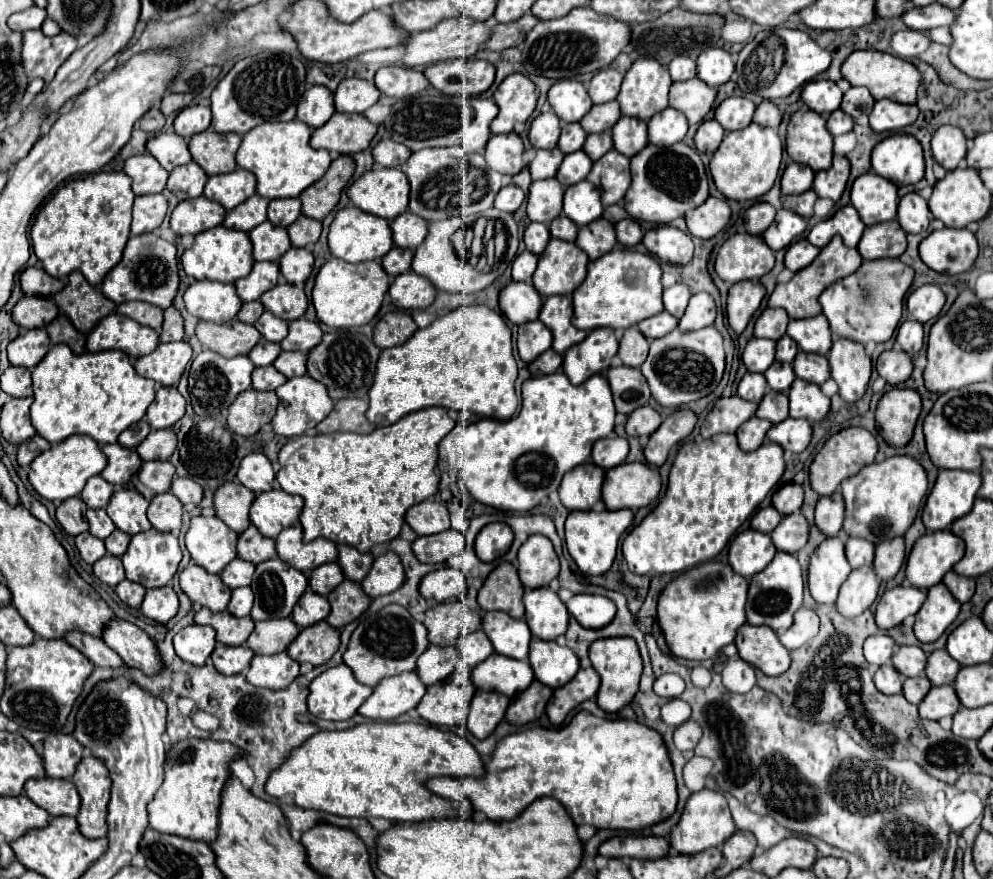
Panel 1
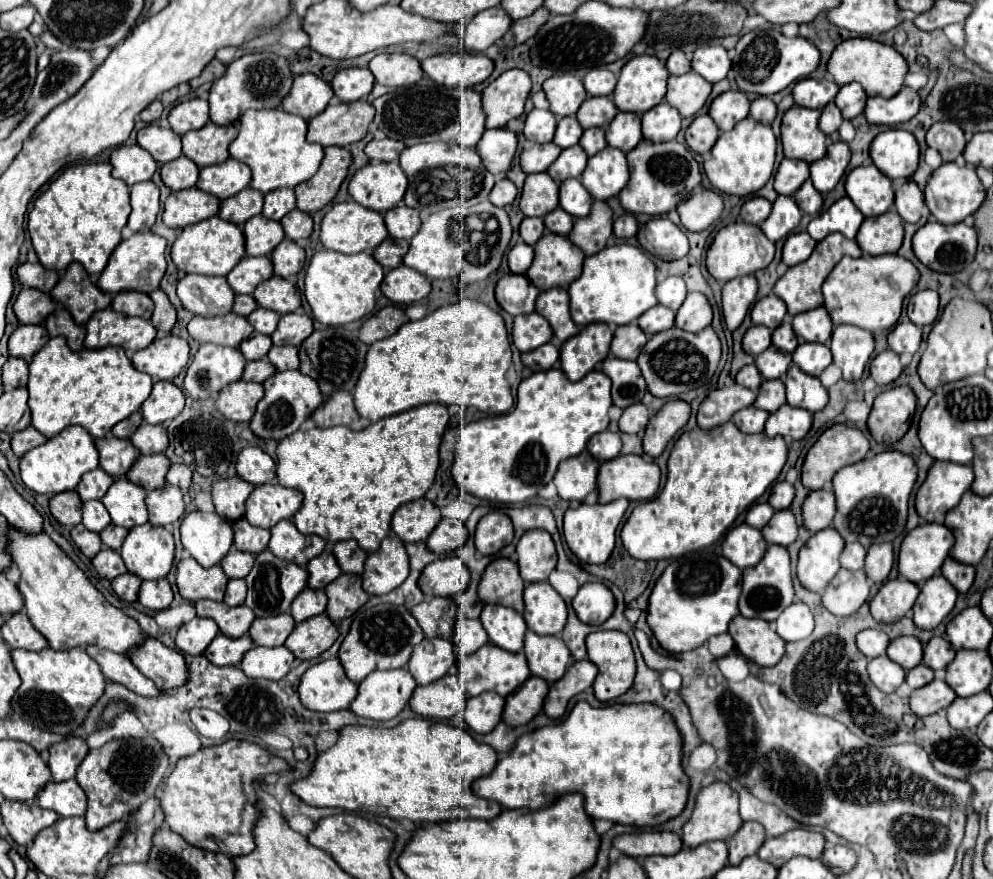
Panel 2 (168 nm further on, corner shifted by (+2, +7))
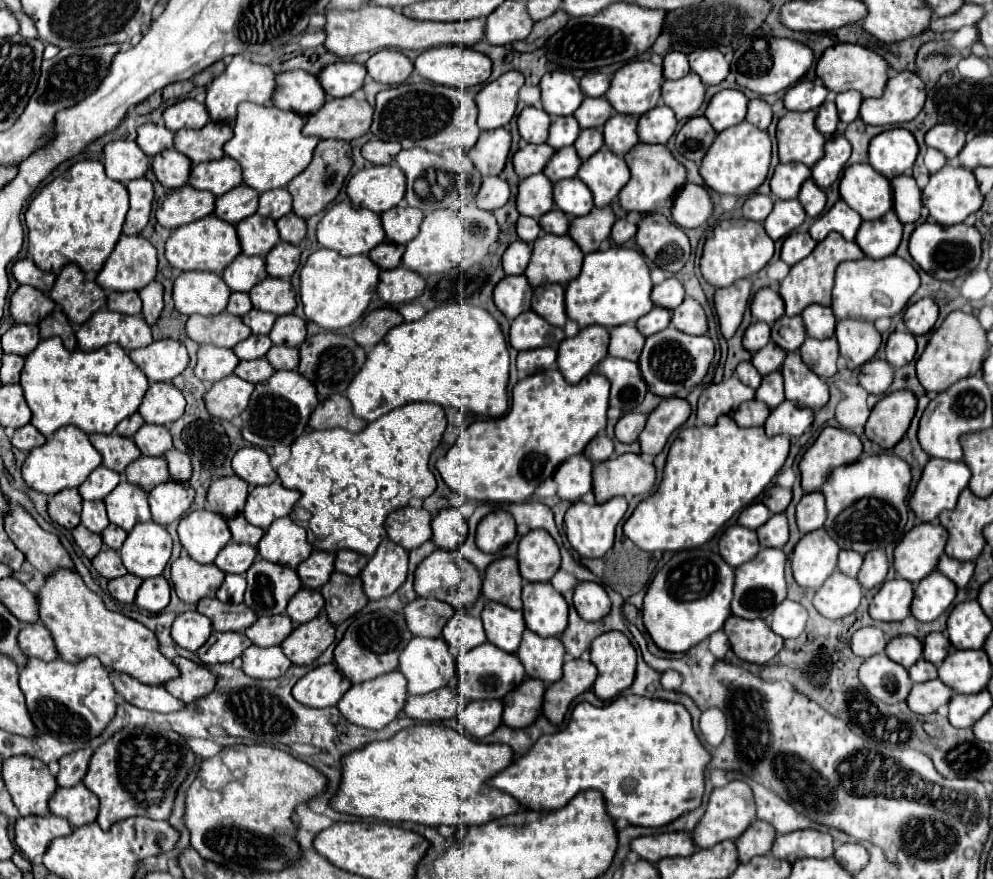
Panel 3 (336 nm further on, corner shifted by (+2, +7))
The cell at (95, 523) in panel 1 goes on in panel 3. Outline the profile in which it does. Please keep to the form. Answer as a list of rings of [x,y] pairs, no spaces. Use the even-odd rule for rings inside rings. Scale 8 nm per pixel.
[[[84,501],[82,509],[82,525],[88,527],[92,533],[102,533],[108,527],[108,515],[104,501]]]

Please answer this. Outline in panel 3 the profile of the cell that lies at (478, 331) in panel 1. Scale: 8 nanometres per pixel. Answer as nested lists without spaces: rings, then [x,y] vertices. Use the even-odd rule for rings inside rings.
[[[468,303],[442,305],[428,311],[422,319],[392,327],[386,337],[372,347],[366,355],[366,363],[346,389],[346,397],[352,403],[352,413],[364,421],[376,421],[396,407],[428,401],[442,407],[454,407],[464,414],[502,417],[508,411],[508,347],[496,319],[482,307]]]

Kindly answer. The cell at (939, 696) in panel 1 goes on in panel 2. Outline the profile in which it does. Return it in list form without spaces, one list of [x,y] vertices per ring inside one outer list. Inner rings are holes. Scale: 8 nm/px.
[[[934,679],[924,689],[916,689],[910,695],[910,707],[918,717],[934,715],[940,709],[946,709],[956,699],[956,693],[950,689],[946,681]]]

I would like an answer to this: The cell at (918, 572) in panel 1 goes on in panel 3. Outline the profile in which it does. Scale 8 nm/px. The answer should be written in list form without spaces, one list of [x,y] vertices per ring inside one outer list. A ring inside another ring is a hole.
[[[916,525],[894,549],[896,573],[910,583],[918,583],[928,577],[944,553],[946,537],[948,533],[942,525]]]

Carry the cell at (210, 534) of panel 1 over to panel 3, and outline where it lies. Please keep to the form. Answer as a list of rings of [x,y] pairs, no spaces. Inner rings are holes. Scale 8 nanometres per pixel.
[[[192,511],[180,519],[180,543],[198,563],[212,563],[220,549],[230,541],[226,519],[212,511]]]

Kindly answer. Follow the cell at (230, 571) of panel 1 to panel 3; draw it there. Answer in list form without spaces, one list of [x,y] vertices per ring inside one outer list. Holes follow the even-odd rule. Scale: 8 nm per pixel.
[[[230,541],[214,559],[214,565],[224,573],[246,573],[256,559],[258,551],[252,545],[238,545]]]

